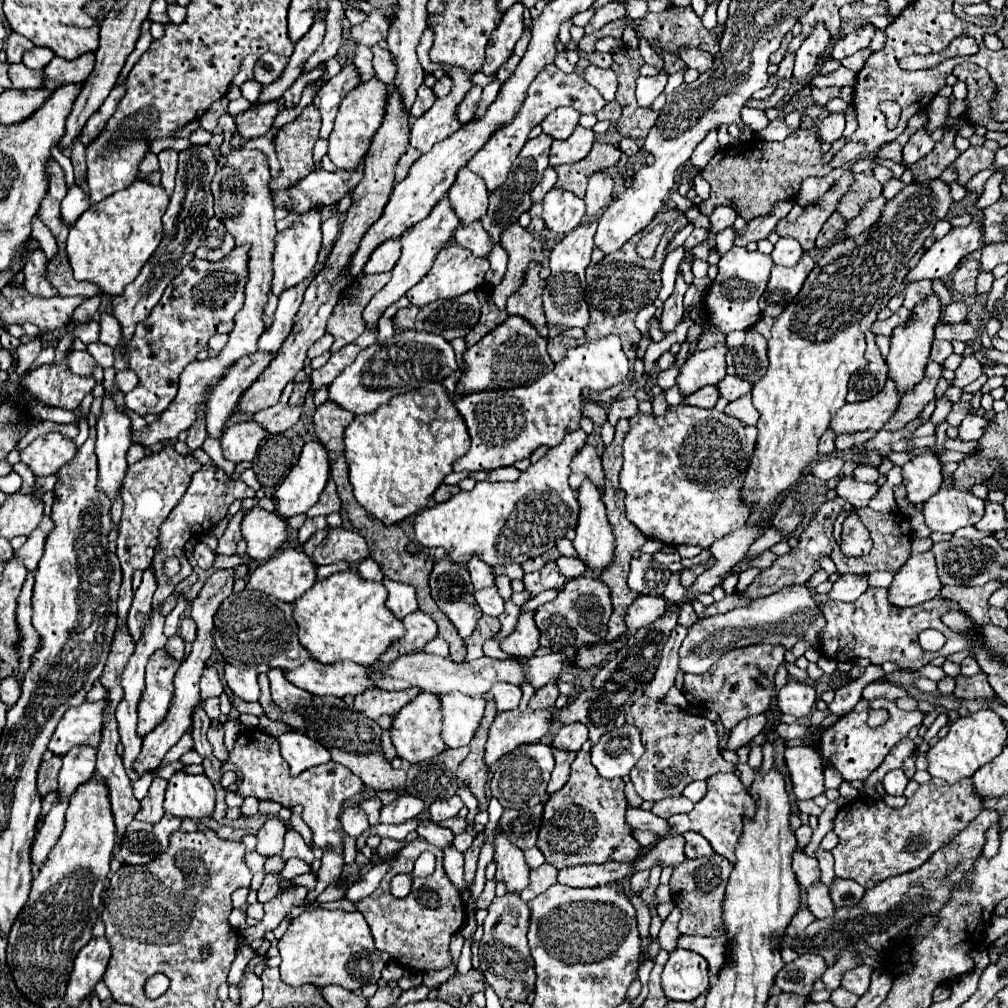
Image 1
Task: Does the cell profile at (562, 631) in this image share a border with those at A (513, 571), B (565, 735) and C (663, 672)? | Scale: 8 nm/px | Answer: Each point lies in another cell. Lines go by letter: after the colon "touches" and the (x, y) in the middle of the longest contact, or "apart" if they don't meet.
A: apart
B: apart
C: apart

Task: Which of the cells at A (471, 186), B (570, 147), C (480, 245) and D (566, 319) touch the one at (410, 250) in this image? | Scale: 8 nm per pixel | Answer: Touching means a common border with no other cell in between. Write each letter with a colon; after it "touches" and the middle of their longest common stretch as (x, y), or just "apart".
A: touches (452, 209)
B: apart
C: touches (454, 231)
D: apart

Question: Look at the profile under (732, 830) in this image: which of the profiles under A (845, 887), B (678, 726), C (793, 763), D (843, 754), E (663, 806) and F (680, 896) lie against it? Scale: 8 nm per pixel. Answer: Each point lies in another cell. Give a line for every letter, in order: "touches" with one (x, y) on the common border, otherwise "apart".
A: apart
B: touches (721, 772)
C: apart
D: apart
E: touches (681, 813)
F: touches (725, 857)

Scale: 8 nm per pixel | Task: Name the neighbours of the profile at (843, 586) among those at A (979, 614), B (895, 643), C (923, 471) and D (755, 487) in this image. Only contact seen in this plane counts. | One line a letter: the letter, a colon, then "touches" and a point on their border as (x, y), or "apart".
A: apart
B: touches (844, 601)
C: apart
D: apart

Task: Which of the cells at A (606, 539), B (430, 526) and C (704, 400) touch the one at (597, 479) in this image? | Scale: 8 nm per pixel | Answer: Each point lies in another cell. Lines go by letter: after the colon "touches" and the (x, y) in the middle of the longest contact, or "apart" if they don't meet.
A: touches (590, 482)
B: touches (570, 467)
C: apart

